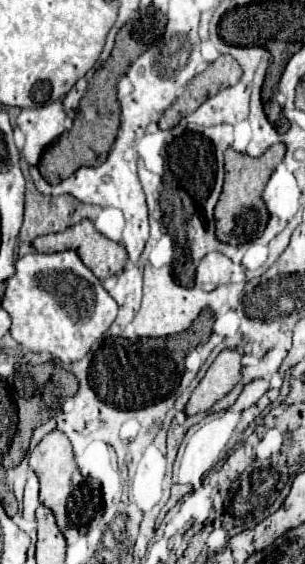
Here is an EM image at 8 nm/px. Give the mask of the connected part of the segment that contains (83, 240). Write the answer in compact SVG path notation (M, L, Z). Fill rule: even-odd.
M81 220L77 224L73 224L71 228L63 230L63 232L55 232L55 234L45 234L33 240L33 246L37 252L63 252L63 250L75 250L79 254L79 258L83 260L83 264L97 276L97 278L109 278L115 276L119 270L123 270L125 262L127 262L127 252L123 254L123 246L105 238L101 232L95 230L91 220Z

